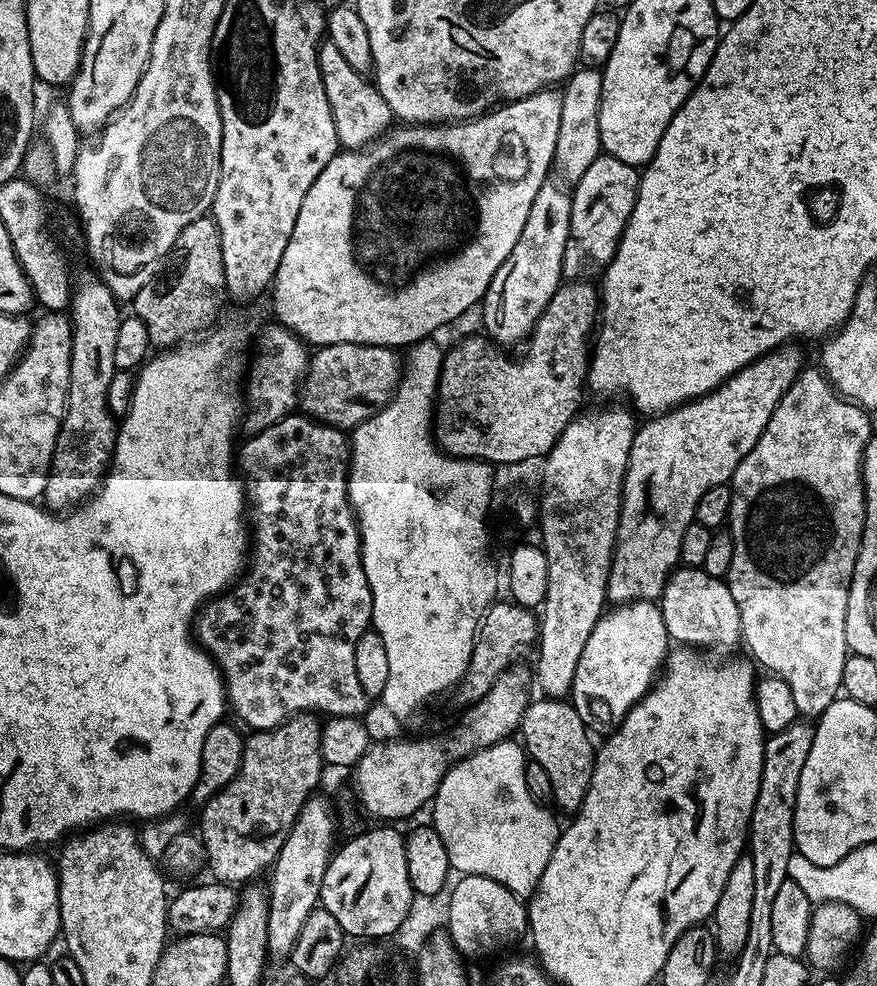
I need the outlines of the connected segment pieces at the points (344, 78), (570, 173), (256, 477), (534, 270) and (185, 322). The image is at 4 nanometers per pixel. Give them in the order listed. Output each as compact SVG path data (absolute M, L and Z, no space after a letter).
M331 42L321 43L318 66L322 74L322 86L326 90L326 102L330 102L330 110L334 114L336 143L341 149L360 150L371 146L393 127L394 117L390 106L386 106L386 98L382 98L375 83L370 82L365 73L354 70L354 66L346 62L338 46Z
M580 66L562 84L562 114L558 122L558 142L554 150L554 172L565 185L575 186L590 170L590 162L602 155L598 110L602 102L603 71L599 67Z
M293 414L282 418L278 422L274 422L266 430L257 432L247 437L248 441L238 448L238 472L242 477L242 483L246 493L246 508L250 513L250 563L247 565L246 574L241 575L239 581L232 585L231 589L219 596L215 600L204 605L200 609L194 621L194 636L201 648L212 657L212 661L220 667L220 674L224 677L224 691L226 693L227 703L236 711L236 716L244 724L249 724L249 729L263 730L265 728L276 728L280 724L287 722L289 716L299 716L301 714L321 714L331 718L334 716L354 716L363 717L364 711L370 704L370 698L366 694L366 690L362 690L362 682L358 682L358 669L354 666L354 646L358 642L358 638L362 638L362 634L369 631L372 622L372 595L370 594L370 586L366 582L366 574L362 566L362 558L360 557L360 529L356 526L356 514L352 511L352 503L348 500L348 465L352 463L352 449L350 440L341 429L330 426L329 424L321 424L319 420L314 420L310 416L303 414Z
M546 182L538 190L526 226L522 226L522 234L514 242L514 250L498 266L482 301L483 331L500 346L523 345L527 341L538 318L542 318L542 310L546 310L546 302L554 298L564 280L562 254L566 254L566 238L570 234L572 194L563 183L552 183Z
M211 215L198 218L178 234L171 252L166 257L167 263L161 267L159 276L155 276L130 302L131 311L147 326L153 349L167 350L175 345L183 344L211 329L217 323L216 315L226 301L224 287L224 267L222 266L222 238L215 220Z

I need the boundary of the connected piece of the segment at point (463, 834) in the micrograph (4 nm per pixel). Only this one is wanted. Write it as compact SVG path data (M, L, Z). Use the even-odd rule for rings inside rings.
M509 738L492 746L478 750L473 756L459 760L444 773L434 799L431 827L442 838L446 846L448 863L457 873L482 875L501 883L507 890L521 898L531 897L532 891L542 878L542 870L546 870L546 862L550 862L550 854L554 854L556 839L561 829L556 828L556 820L547 812L545 805L536 800L526 790L526 753L515 739Z

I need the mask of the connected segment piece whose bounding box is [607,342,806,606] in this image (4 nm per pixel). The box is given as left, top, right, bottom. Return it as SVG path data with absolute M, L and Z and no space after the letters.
M789 342L780 348L775 348L772 352L767 352L762 358L755 360L753 364L747 364L742 370L738 370L725 384L718 386L712 392L698 397L697 400L689 400L686 404L679 404L676 408L672 408L660 416L653 416L637 427L636 437L630 446L630 458L624 475L624 489L620 495L620 517L616 531L616 545L612 551L612 565L608 575L607 599L613 605L659 601L660 595L664 593L664 584L668 580L668 575L680 564L682 533L686 530L686 526L690 526L696 519L698 498L702 498L702 494L706 494L706 490L710 490L710 486L729 483L738 462L742 462L742 458L746 458L746 454L750 454L750 450L754 450L754 442L758 442L758 438L762 438L762 430L766 430L766 422L770 422L770 414L774 414L774 406L778 406L782 394L786 394L786 390L790 390L792 383L800 377L800 373L806 367L804 352L800 348L803 347L796 342Z

